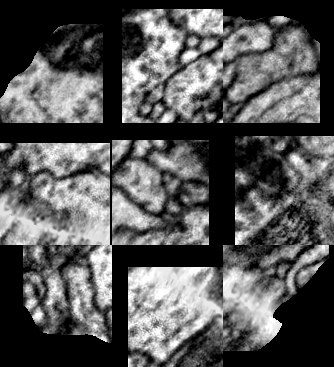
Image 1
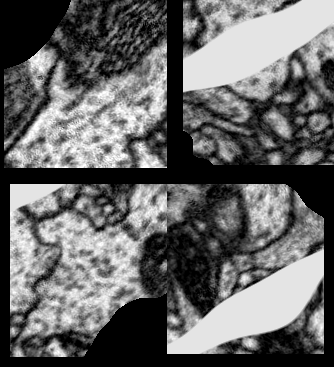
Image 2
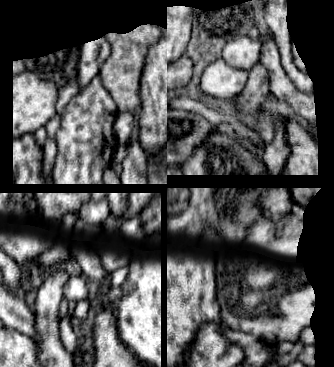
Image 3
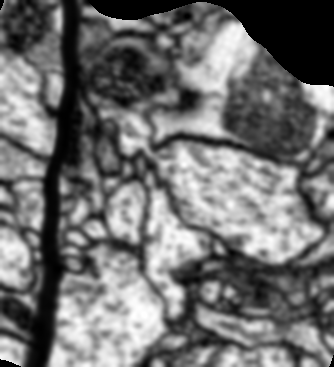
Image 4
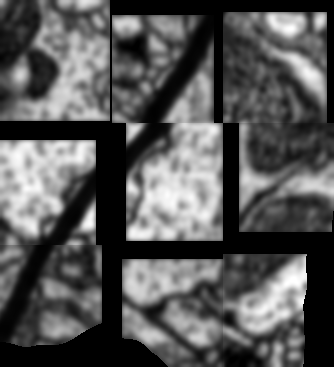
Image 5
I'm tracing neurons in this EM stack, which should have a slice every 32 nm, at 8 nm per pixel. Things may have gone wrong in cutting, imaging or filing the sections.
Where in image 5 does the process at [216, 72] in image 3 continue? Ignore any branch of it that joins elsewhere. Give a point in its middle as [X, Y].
[290, 24]

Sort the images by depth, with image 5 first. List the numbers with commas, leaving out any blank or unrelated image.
5, 2, 1, 4, 3

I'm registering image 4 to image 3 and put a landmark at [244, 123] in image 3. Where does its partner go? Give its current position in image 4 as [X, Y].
[85, 42]

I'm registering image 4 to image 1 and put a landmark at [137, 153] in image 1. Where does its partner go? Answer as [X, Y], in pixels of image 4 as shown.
[100, 231]

